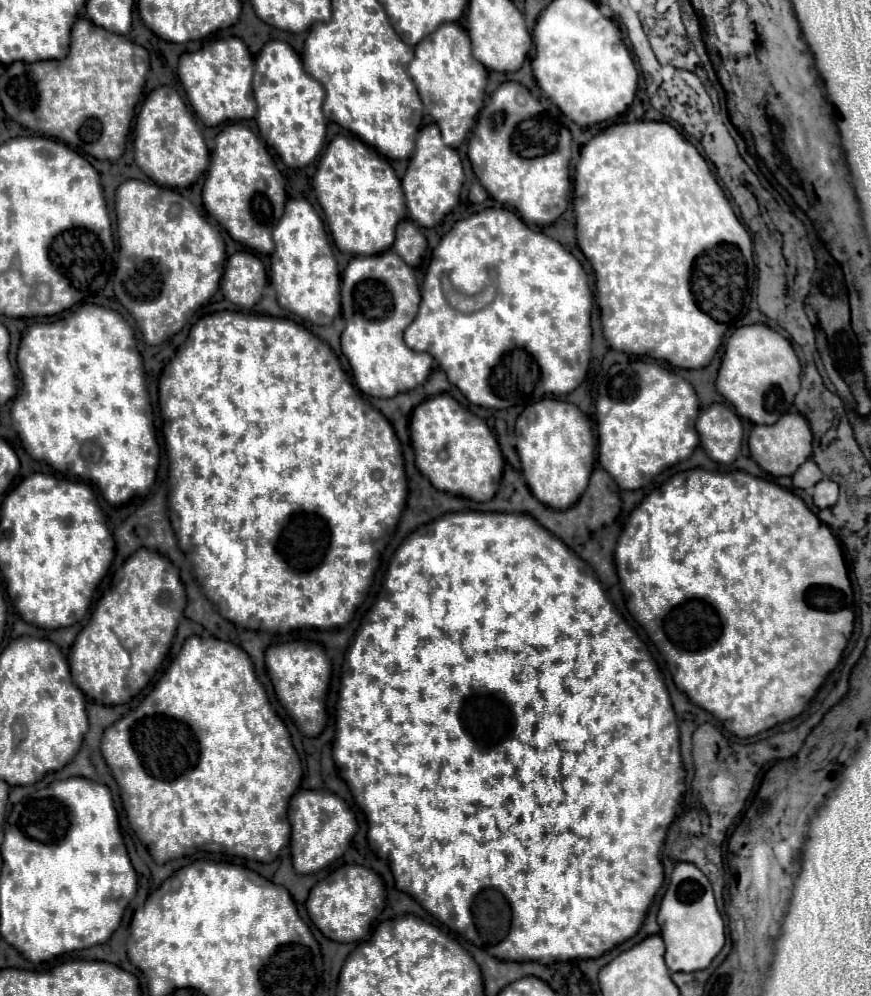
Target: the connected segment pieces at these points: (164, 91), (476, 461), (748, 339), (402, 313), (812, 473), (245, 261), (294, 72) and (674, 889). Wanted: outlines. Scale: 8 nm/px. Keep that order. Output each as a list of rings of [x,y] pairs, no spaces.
[[[157,87],[145,99],[135,121],[135,163],[163,187],[189,187],[209,167],[209,149],[191,111],[171,87]]]
[[[441,393],[415,407],[411,417],[411,443],[417,469],[437,489],[479,503],[493,499],[497,493],[503,475],[503,455],[499,443],[487,423],[451,395]]]
[[[747,325],[731,335],[715,385],[741,417],[769,425],[791,409],[799,391],[799,377],[801,365],[791,343],[767,325]]]
[[[385,251],[349,261],[341,283],[341,309],[345,319],[341,349],[363,393],[387,399],[427,381],[433,369],[433,357],[429,353],[415,353],[403,341],[403,331],[415,319],[419,301],[421,293],[413,269],[397,253]]]
[[[807,459],[797,471],[795,471],[795,475],[793,475],[793,485],[797,487],[797,489],[811,489],[811,487],[815,487],[821,479],[823,479],[825,475],[821,473],[821,469],[815,465],[815,461],[811,461],[811,459]]]
[[[241,251],[227,259],[221,291],[231,303],[251,309],[261,299],[267,282],[268,275],[262,261],[247,251]]]
[[[269,41],[255,59],[253,93],[257,101],[257,127],[263,141],[279,153],[291,169],[303,169],[323,151],[327,121],[323,115],[323,85],[313,79],[301,63],[301,57],[285,41]]]
[[[693,863],[675,865],[659,907],[657,923],[661,925],[661,937],[667,945],[665,961],[671,971],[691,973],[707,969],[725,945],[725,923],[717,911],[713,887],[709,879],[697,867],[693,867]]]

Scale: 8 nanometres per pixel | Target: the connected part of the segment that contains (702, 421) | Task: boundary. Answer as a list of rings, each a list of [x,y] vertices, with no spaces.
[[[713,403],[701,411],[697,433],[707,455],[723,465],[731,465],[741,449],[743,425],[733,409],[723,403]]]

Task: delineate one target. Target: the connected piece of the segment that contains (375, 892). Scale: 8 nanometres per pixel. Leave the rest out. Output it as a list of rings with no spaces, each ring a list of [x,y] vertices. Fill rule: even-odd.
[[[343,865],[331,877],[317,883],[307,899],[307,913],[315,927],[329,939],[339,943],[361,941],[375,917],[385,907],[383,879],[363,865]]]

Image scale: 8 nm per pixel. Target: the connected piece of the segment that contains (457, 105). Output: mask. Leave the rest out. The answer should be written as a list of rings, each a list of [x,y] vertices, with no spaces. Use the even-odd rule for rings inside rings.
[[[443,23],[433,35],[425,37],[415,47],[415,59],[409,63],[407,73],[417,85],[429,115],[439,125],[443,141],[449,147],[461,145],[483,107],[487,85],[487,69],[473,57],[465,29],[457,23]]]

